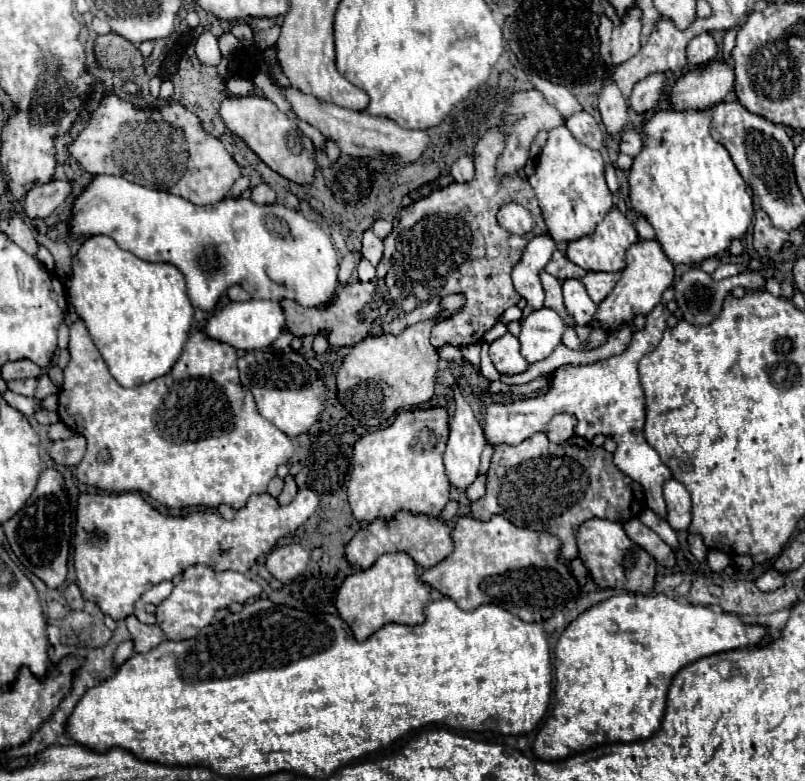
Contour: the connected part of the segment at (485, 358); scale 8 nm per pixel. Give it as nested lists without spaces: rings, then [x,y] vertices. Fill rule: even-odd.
[[[484,341],[481,343],[481,364],[480,371],[481,374],[490,382],[500,380],[500,374],[495,369],[494,365],[489,356],[489,344]]]

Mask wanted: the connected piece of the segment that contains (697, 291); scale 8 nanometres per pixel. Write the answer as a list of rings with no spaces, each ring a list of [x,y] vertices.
[[[690,268],[686,272],[682,272],[676,280],[674,280],[674,300],[678,304],[678,310],[680,310],[680,316],[684,322],[692,324],[692,326],[708,326],[712,324],[720,310],[722,310],[722,304],[724,304],[724,298],[736,288],[736,286],[742,286],[744,290],[762,290],[766,284],[764,278],[760,278],[758,272],[746,272],[746,274],[738,274],[738,276],[732,276],[732,278],[724,278],[720,282],[712,280],[710,274],[706,274],[704,270],[700,268]]]

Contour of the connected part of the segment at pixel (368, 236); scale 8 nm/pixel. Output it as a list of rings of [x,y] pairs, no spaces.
[[[366,230],[364,238],[362,238],[362,250],[360,252],[372,266],[378,266],[378,262],[382,258],[382,240],[376,238],[372,230]]]

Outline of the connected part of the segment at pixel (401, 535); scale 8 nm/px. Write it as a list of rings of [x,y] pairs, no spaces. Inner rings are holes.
[[[398,512],[398,516],[392,522],[378,518],[378,520],[370,522],[366,528],[360,528],[354,534],[354,538],[344,546],[344,558],[350,566],[358,566],[358,568],[366,570],[386,552],[406,552],[416,562],[416,566],[432,568],[438,562],[442,562],[452,552],[452,548],[454,546],[452,546],[452,538],[450,538],[450,528],[440,518]]]

